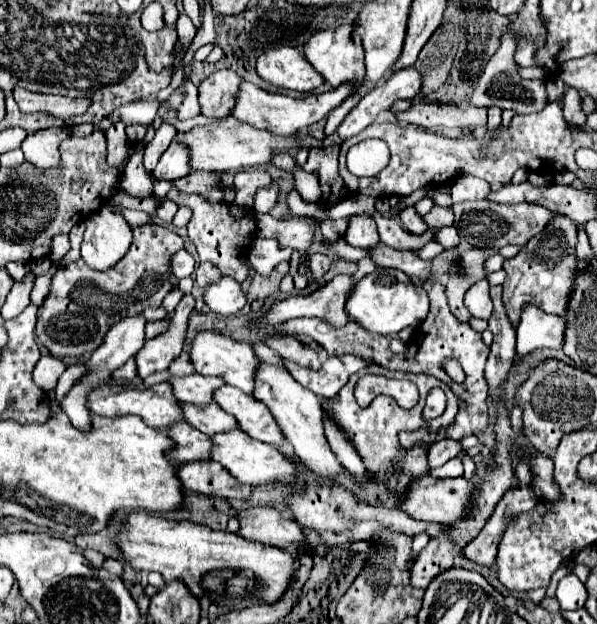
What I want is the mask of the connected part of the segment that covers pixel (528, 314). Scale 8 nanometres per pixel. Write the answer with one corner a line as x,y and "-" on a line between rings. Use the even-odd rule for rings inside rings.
525,307
516,330
516,339
519,359
541,347
561,349
565,341
565,319
547,315
537,307

